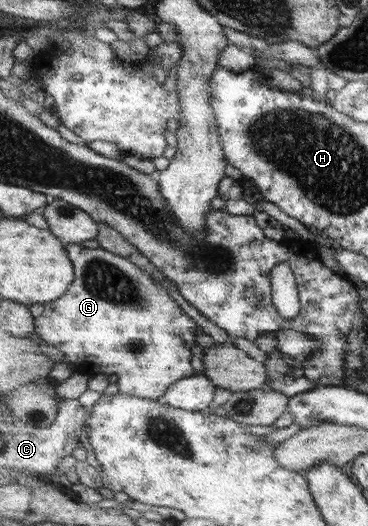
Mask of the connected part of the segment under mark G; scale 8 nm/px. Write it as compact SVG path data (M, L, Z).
M66 244L66 249L75 265L75 279L62 298L44 304L44 314L35 318L35 332L40 339L62 351L78 373L90 376L115 374L123 393L145 399L157 400L174 383L195 375L190 364L190 346L196 342L196 334L202 331L176 305L160 283L156 283L148 272L132 264L127 257L101 247L86 248L79 244Z

